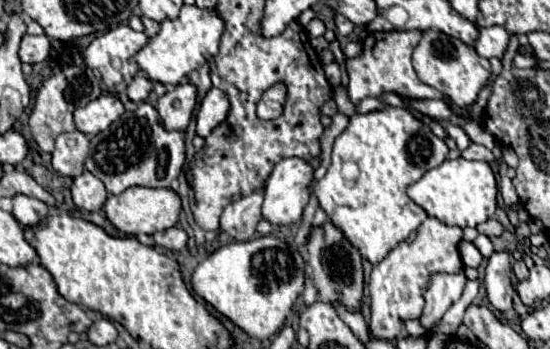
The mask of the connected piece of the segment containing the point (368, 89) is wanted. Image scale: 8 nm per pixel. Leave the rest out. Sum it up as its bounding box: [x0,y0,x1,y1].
[346,30,444,104]

